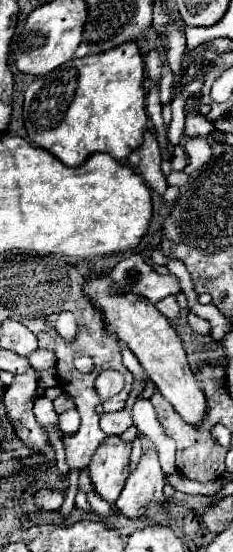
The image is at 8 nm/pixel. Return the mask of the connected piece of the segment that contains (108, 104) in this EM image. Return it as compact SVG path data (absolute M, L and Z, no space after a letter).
M124 42L122 46L110 48L110 50L106 50L106 52L90 54L90 56L76 58L76 60L70 60L70 62L62 64L60 68L48 72L46 76L36 78L36 80L28 86L28 90L26 90L26 94L24 94L24 126L26 126L26 130L28 130L30 140L32 140L36 146L46 148L50 154L54 154L54 156L56 156L58 160L62 160L66 166L80 166L80 164L82 164L90 154L94 154L94 152L106 152L106 154L110 154L110 156L112 156L114 160L118 160L118 162L126 160L128 154L130 154L134 148L138 148L138 146L142 144L142 134L144 134L144 130L146 130L148 126L148 114L146 114L146 110L144 110L144 108L146 108L146 106L144 106L144 102L146 102L144 80L146 80L146 78L144 78L144 60L142 60L142 54L140 54L136 42Z

